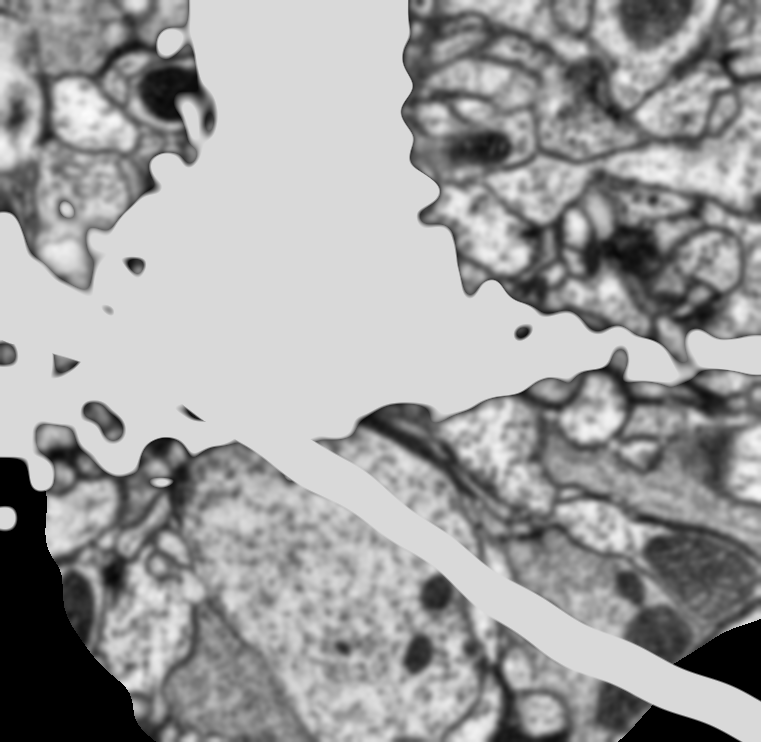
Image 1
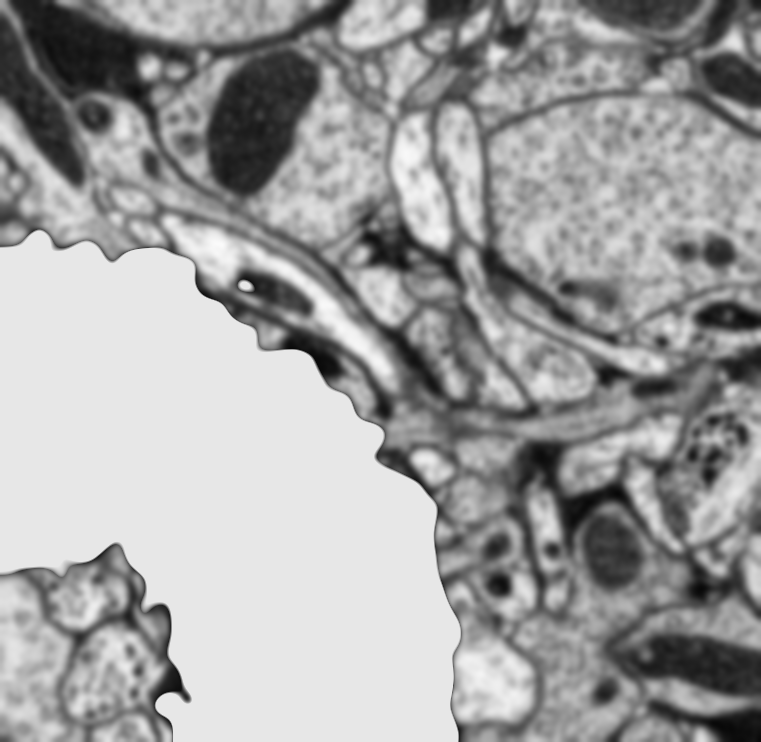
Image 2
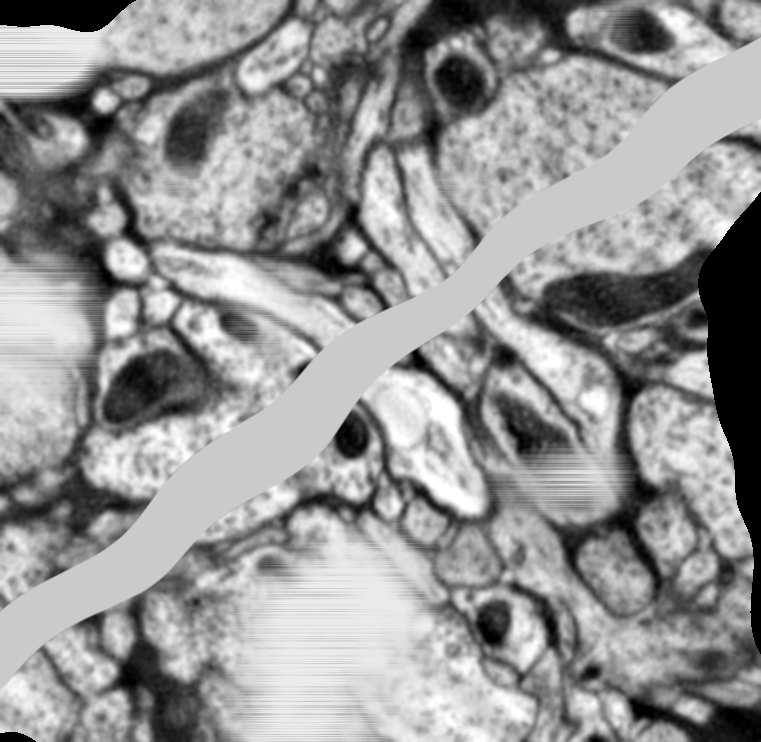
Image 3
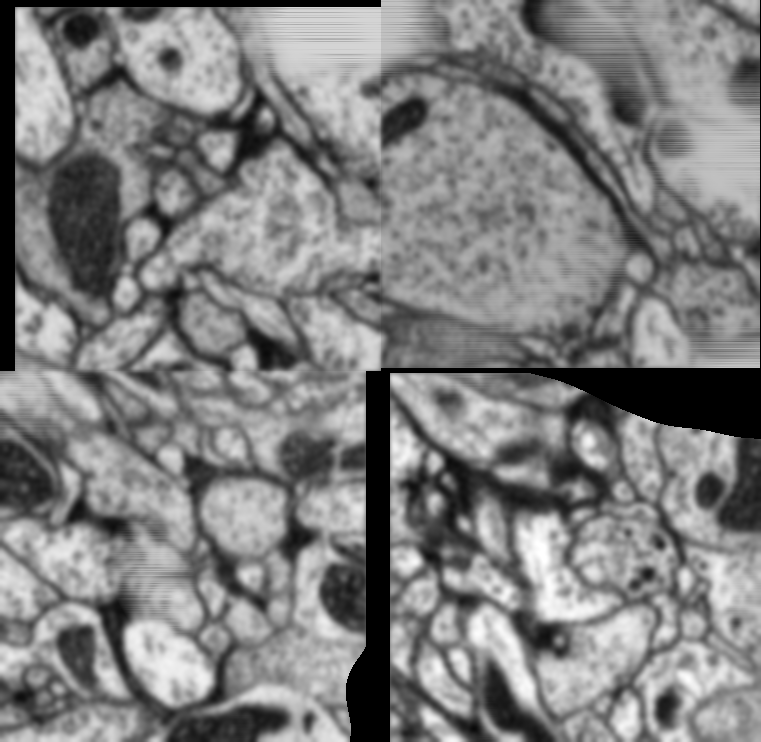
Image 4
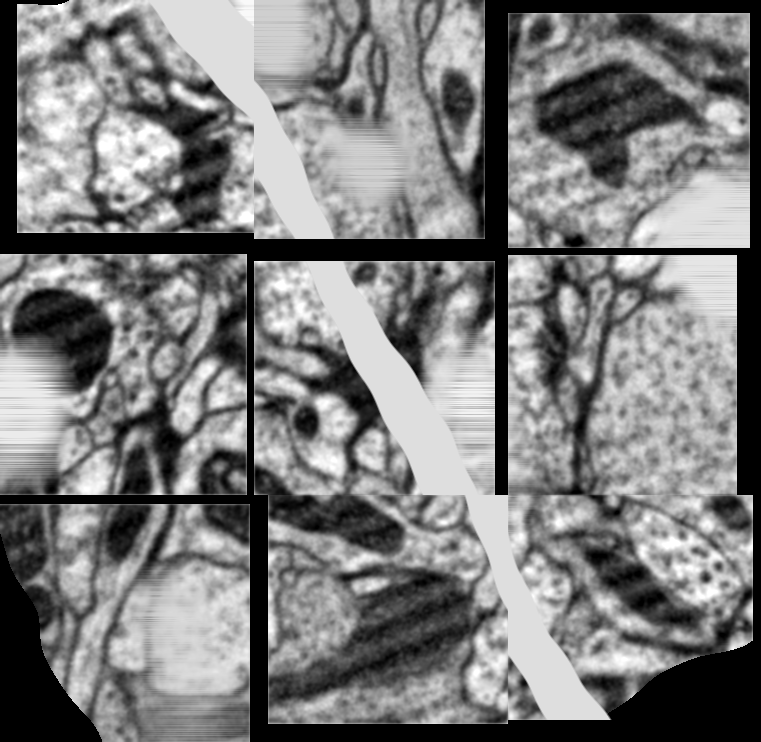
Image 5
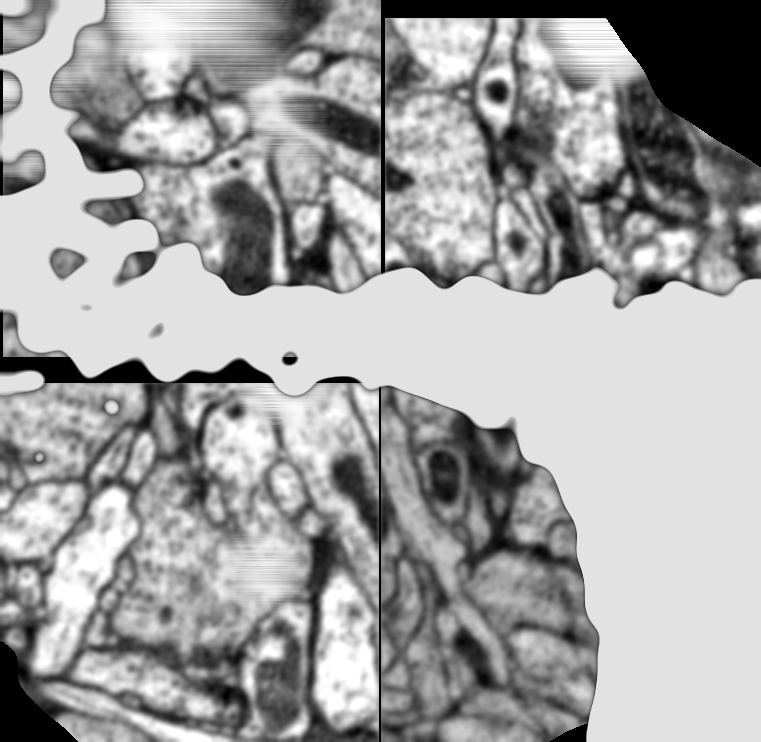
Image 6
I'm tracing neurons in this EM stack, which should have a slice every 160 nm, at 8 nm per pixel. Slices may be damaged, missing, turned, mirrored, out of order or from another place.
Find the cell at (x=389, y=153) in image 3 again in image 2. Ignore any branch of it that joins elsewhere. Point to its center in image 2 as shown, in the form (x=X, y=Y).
(x=428, y=217)

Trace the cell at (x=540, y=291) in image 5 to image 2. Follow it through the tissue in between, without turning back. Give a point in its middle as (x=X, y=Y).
(x=380, y=289)

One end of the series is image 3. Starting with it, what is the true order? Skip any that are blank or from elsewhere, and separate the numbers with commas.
3, 2, 5, 6, 4, 1

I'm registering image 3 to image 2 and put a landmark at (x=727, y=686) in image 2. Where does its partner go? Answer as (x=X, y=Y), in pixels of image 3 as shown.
(x=729, y=683)

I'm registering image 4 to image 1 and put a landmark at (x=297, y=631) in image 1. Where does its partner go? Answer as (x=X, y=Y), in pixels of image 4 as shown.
(x=432, y=261)

